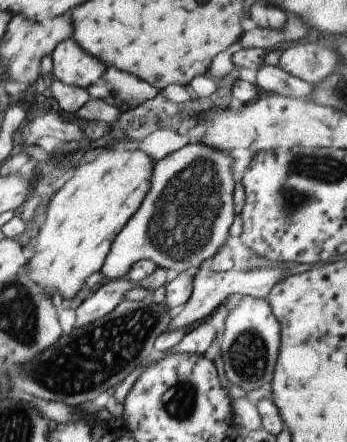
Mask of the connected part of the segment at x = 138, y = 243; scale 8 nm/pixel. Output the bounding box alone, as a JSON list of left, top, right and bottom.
[98,141,234,279]

